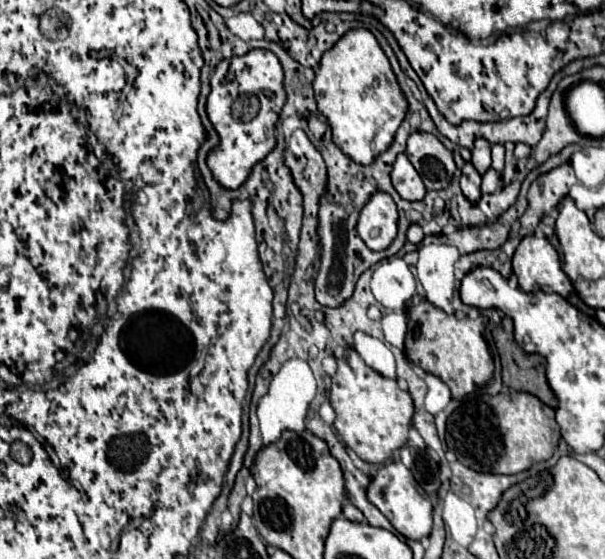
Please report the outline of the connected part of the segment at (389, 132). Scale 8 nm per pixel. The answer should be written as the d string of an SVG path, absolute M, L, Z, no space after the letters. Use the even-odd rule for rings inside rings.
M362 27L346 31L322 55L320 71L314 79L314 95L318 111L330 123L332 141L362 165L372 163L372 159L392 143L408 109L382 47L376 37Z

